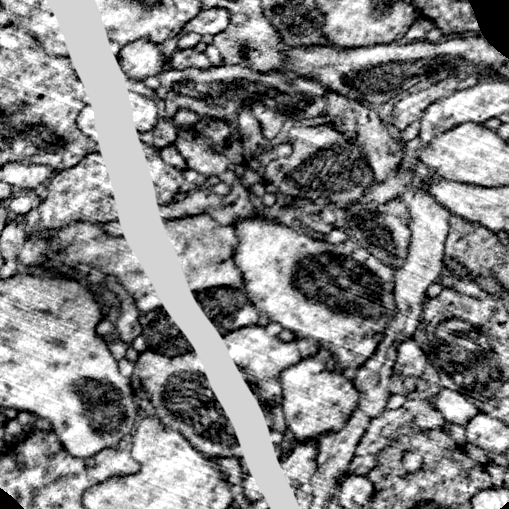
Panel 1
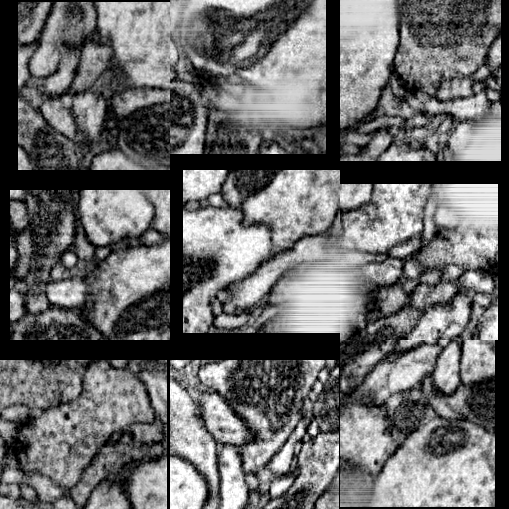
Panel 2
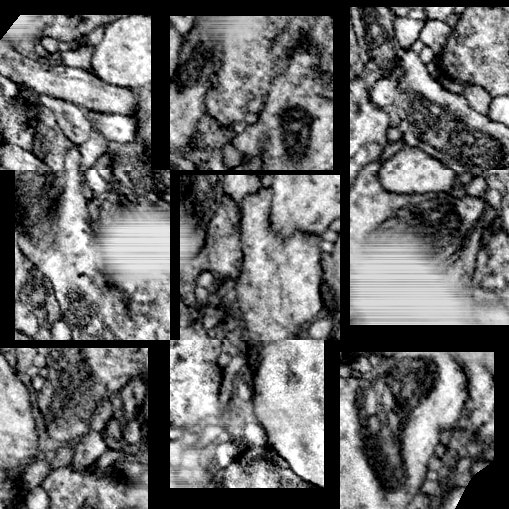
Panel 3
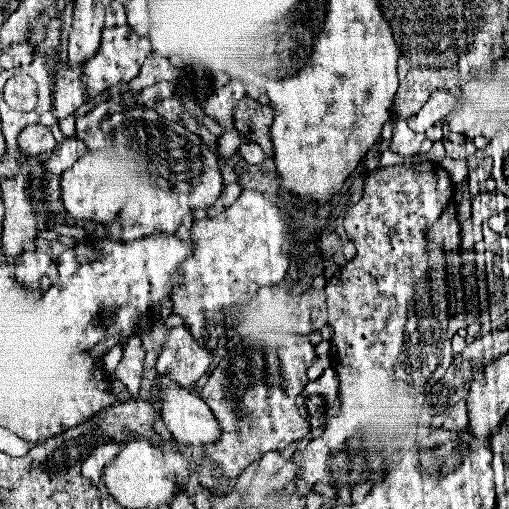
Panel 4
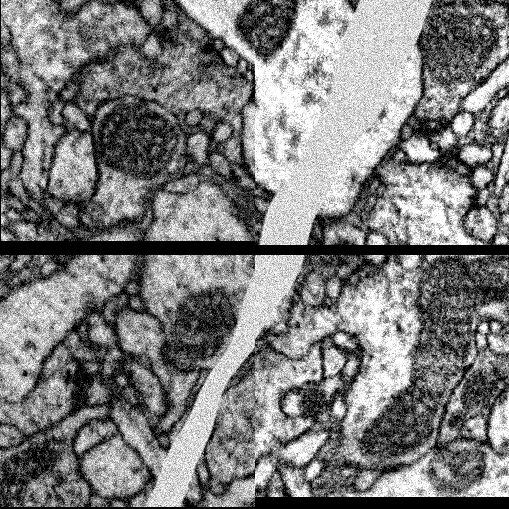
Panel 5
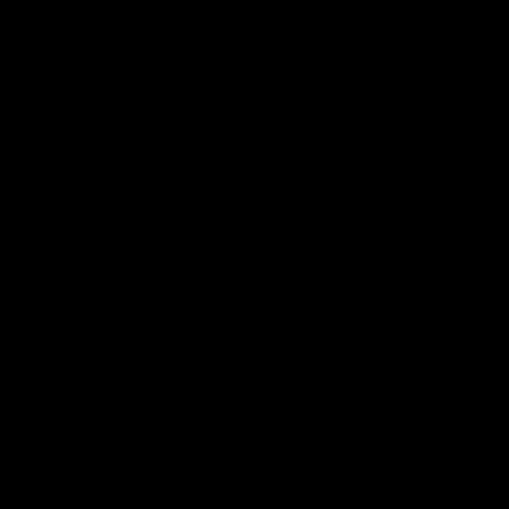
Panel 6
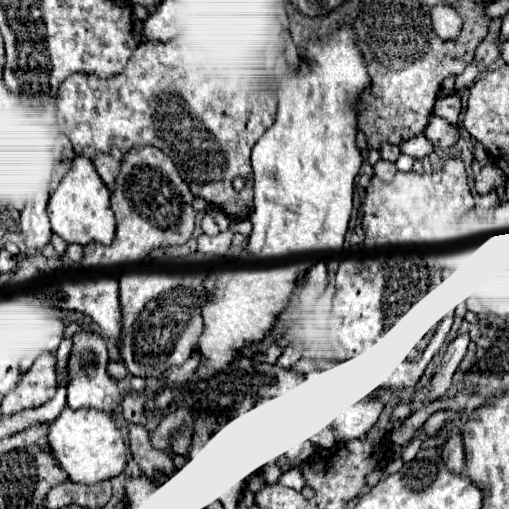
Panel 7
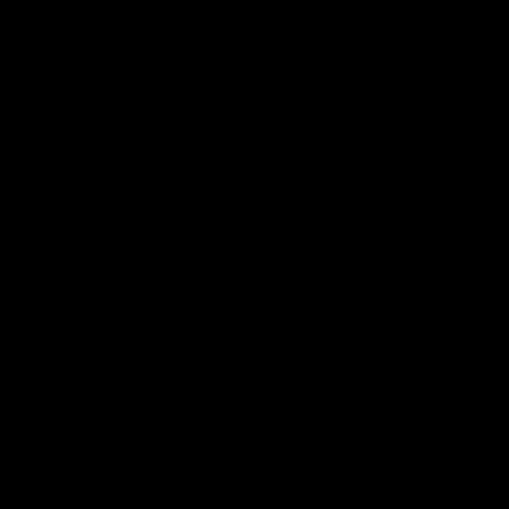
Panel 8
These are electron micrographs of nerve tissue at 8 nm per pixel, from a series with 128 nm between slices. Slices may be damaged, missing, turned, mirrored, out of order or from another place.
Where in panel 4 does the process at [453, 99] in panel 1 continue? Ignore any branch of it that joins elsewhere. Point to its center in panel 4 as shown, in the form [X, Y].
[187, 417]

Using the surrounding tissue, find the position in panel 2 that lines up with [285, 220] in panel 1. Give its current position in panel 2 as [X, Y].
[280, 273]

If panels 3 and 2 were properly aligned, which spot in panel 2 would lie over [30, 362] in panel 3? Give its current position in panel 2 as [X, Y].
[445, 344]

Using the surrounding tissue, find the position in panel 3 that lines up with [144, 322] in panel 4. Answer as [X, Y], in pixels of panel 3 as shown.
[266, 142]

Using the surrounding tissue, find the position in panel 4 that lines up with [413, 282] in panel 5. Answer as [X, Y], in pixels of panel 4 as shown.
[395, 286]

